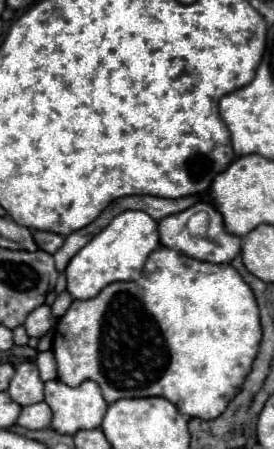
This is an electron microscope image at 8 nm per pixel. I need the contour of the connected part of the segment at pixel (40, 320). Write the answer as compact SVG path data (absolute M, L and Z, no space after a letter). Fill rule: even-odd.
M48 305L36 307L24 323L30 337L44 337L48 331L52 331L54 325L56 325L56 317L52 315L52 309Z

